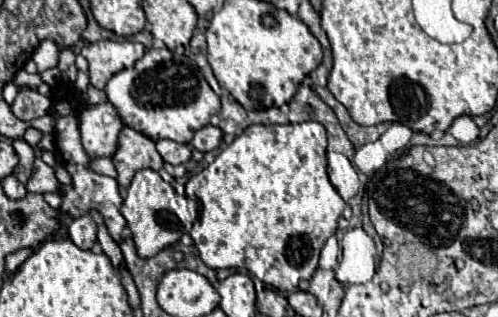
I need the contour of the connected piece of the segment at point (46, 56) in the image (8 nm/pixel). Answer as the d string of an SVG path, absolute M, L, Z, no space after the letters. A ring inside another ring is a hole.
M43 40L43 44L39 44L39 48L33 54L33 62L37 64L39 72L57 66L57 60L59 60L59 48L51 44L51 40Z

